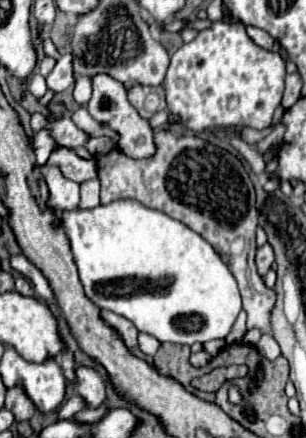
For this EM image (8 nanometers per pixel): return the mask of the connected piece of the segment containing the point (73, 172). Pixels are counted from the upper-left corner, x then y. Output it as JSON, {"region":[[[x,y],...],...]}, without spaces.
{"region":[[[56,146],[50,154],[46,168],[60,168],[62,174],[74,182],[86,182],[98,176],[98,162],[96,158],[82,158],[76,154],[76,150],[66,146]]]}

